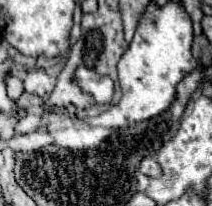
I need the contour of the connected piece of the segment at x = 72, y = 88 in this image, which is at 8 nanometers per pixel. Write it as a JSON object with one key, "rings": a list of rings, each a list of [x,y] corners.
{"rings":[[[84,37],[72,47],[68,61],[66,61],[62,73],[58,75],[56,89],[52,91],[50,99],[46,101],[48,105],[56,105],[56,107],[74,105],[76,109],[88,109],[94,103],[94,97],[84,93],[80,89],[80,85],[74,81],[74,71],[82,63],[82,45],[84,45]]]}

